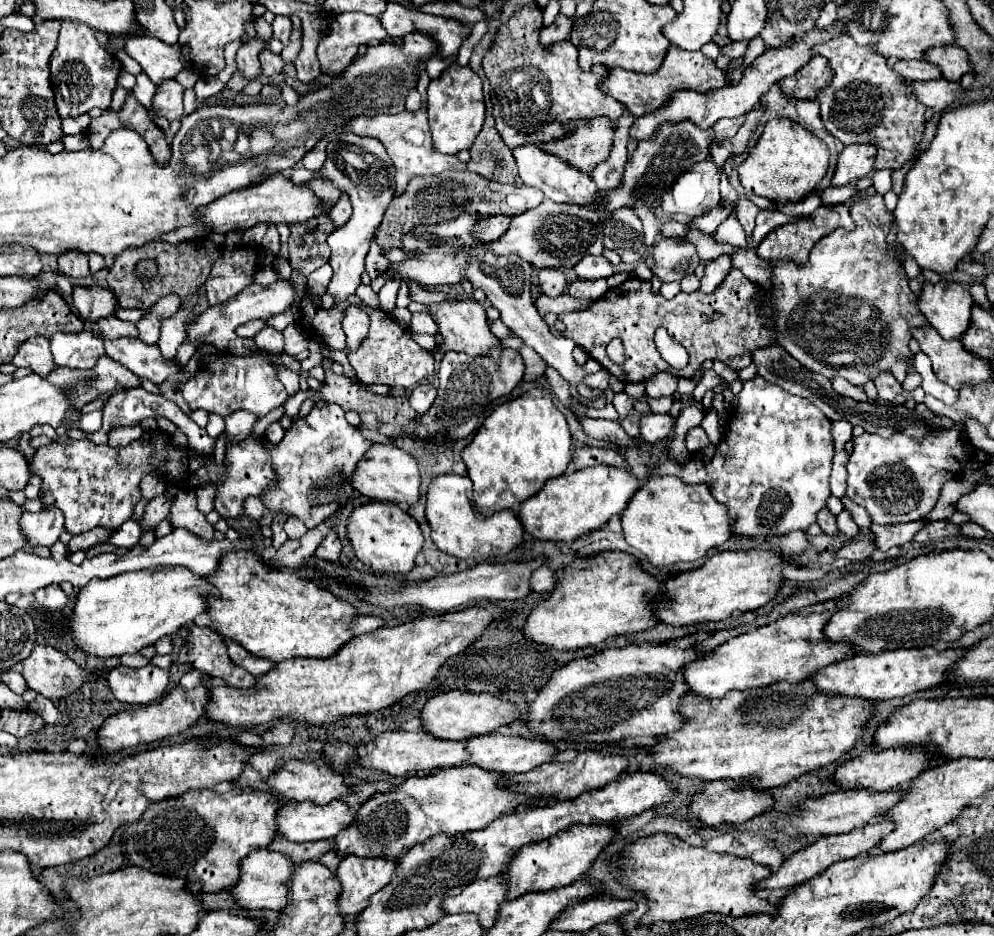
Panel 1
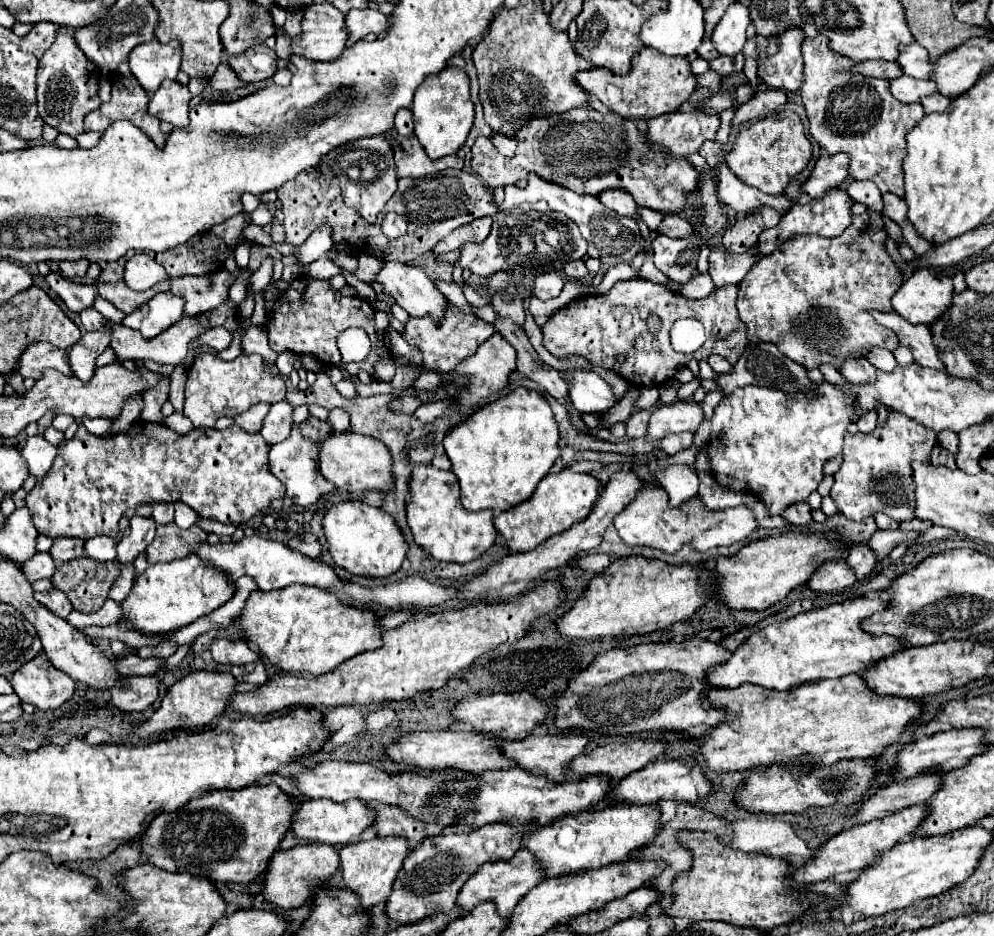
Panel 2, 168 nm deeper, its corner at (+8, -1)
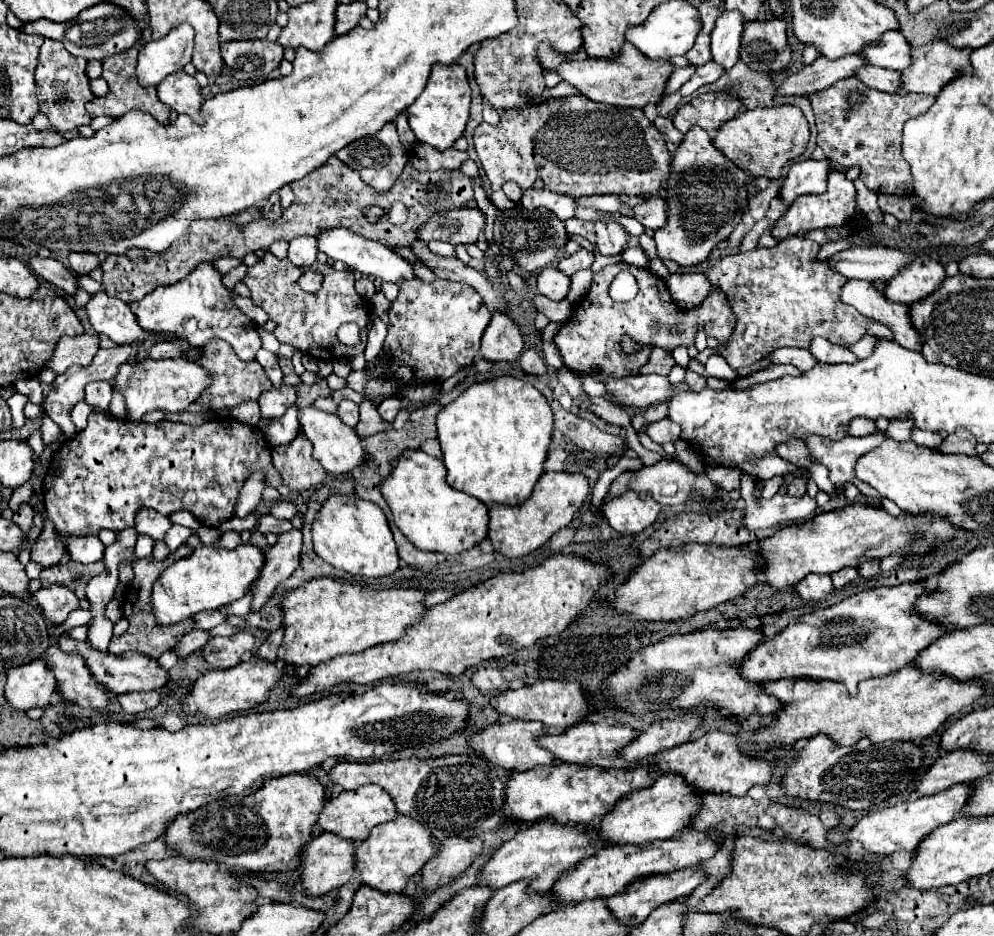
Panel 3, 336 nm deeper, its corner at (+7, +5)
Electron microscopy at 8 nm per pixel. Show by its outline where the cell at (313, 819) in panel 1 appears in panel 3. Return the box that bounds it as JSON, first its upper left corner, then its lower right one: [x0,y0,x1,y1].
[318,785,396,841]

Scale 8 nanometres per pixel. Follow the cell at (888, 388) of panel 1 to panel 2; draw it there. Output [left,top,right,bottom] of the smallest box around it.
[837,357,877,385]

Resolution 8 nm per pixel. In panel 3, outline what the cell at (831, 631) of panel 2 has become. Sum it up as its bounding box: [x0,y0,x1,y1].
[740,585,946,689]

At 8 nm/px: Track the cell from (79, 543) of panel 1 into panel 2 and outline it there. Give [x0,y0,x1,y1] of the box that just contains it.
[49,539,83,563]

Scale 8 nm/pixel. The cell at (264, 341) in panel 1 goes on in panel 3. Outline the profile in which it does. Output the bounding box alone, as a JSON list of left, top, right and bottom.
[130,263,262,361]

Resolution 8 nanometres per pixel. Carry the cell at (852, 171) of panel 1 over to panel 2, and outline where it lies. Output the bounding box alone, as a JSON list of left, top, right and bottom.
[801,153,849,199]

